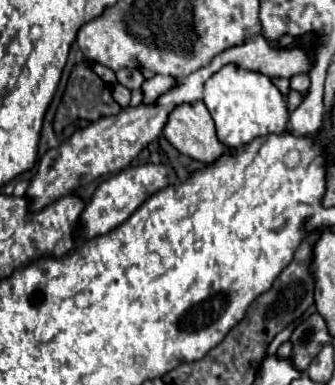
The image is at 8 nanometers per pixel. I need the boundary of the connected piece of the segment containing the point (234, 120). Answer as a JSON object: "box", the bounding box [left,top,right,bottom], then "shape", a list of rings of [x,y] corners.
{"box":[203,66,291,148],"shape":[[[223,66],[205,84],[203,102],[215,120],[219,140],[231,148],[245,146],[259,136],[291,132],[287,100],[277,86],[259,72],[241,72],[235,66]]]}

